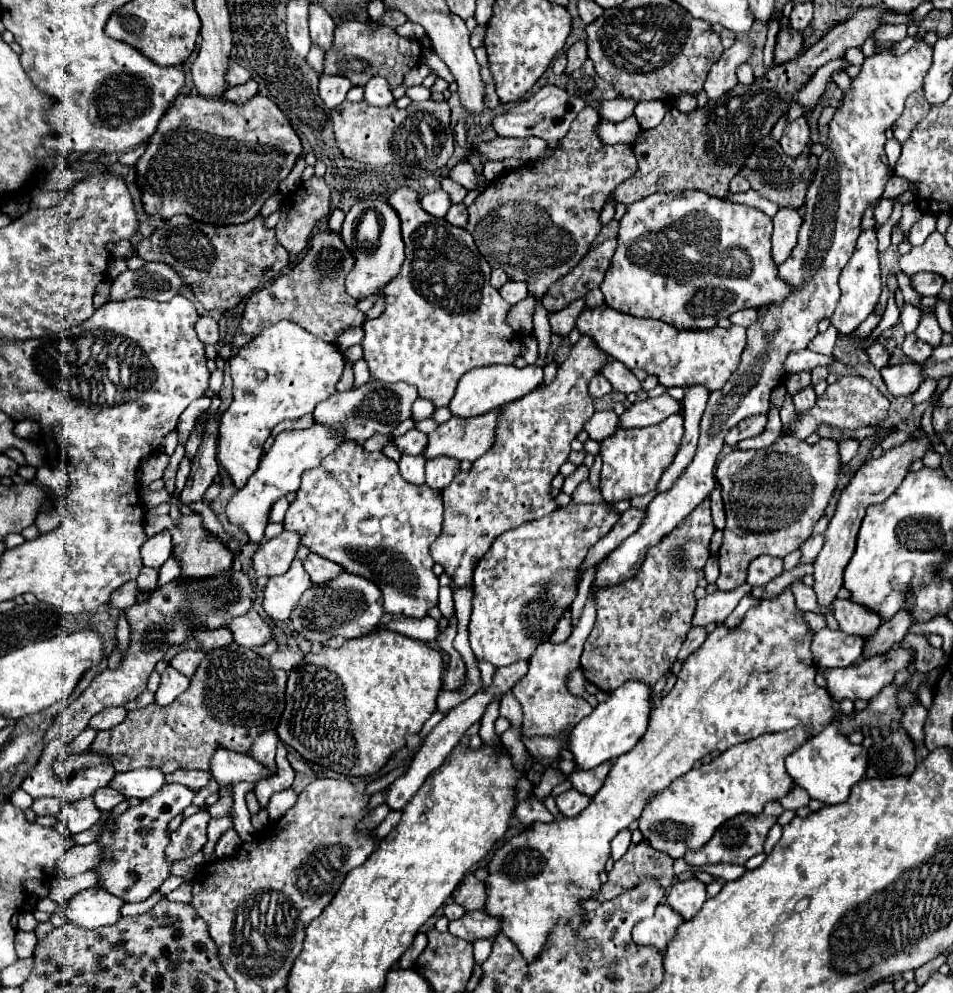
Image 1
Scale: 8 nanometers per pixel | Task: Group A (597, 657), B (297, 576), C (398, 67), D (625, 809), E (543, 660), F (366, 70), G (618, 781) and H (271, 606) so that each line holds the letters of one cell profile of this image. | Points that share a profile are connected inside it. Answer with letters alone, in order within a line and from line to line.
A
B H
C F
D G
E

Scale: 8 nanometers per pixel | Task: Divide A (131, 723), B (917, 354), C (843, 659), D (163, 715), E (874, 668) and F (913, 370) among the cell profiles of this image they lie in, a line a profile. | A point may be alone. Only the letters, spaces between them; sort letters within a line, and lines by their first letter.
A D
B
C
E
F

